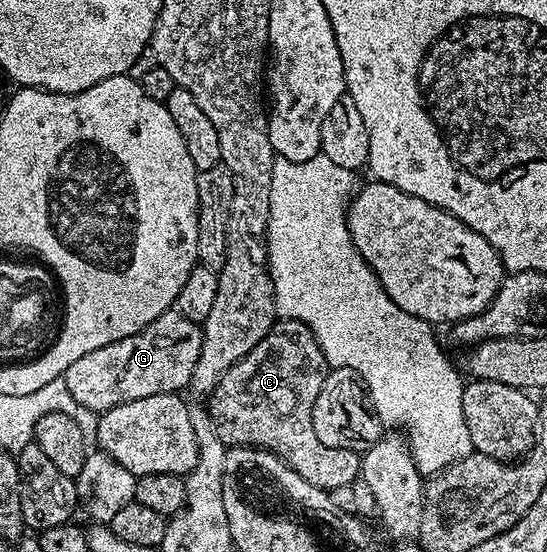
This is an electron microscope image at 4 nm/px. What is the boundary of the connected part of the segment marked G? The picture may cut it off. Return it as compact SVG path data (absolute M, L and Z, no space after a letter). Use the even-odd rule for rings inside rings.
M177 309L165 310L139 334L104 344L104 348L80 356L76 364L69 366L64 375L69 401L86 410L101 412L128 404L128 400L185 391L190 385L192 368L196 368L196 360L200 360L201 347L201 325L188 320L188 316L178 313Z

